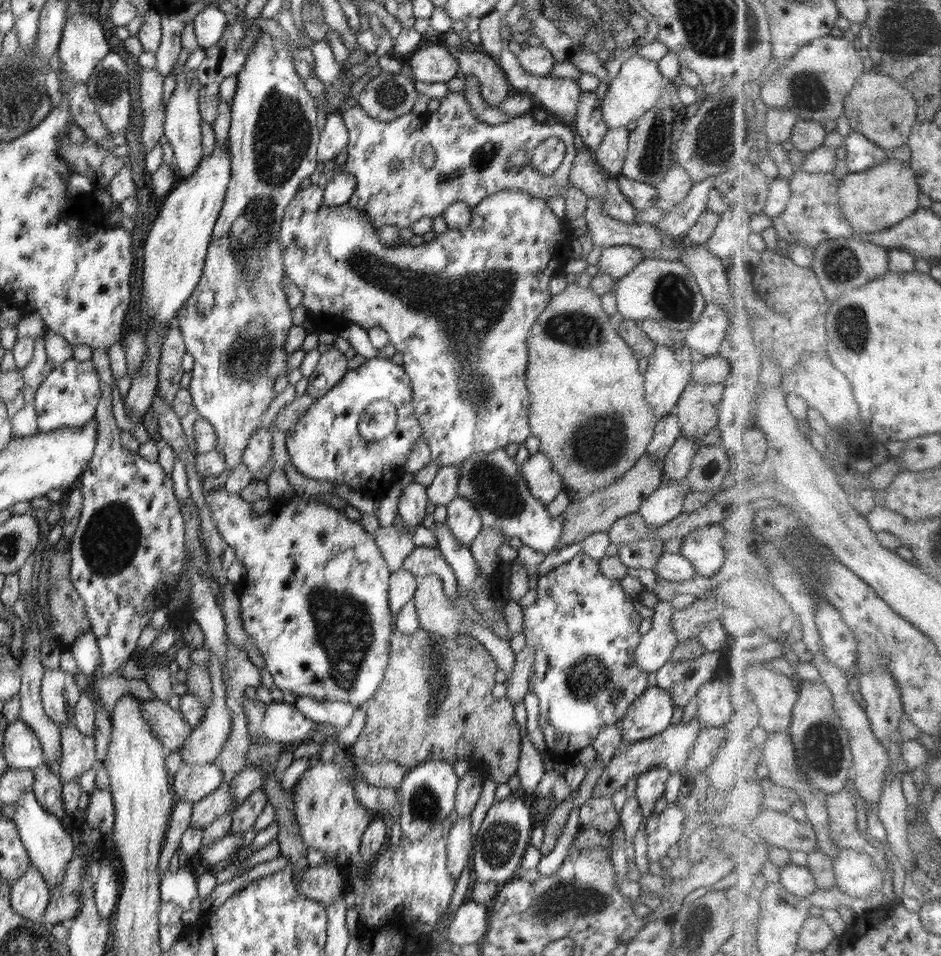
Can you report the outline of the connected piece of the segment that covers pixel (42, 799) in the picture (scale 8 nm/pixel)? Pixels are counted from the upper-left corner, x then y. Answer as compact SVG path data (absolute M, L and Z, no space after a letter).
M45 763L33 768L32 771L35 781L33 782L31 791L35 794L37 801L50 814L62 819L68 813L63 805L63 782L60 776L54 774Z

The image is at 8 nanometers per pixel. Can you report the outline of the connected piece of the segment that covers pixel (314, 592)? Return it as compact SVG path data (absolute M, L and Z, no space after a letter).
M225 487L220 491L214 490L214 493L205 495L208 501L212 518L216 521L217 529L220 531L222 538L234 548L237 561L246 568L246 575L243 576L239 584L238 600L240 602L240 617L242 619L243 630L251 638L253 646L256 646L262 658L266 661L266 669L272 675L274 687L284 692L292 692L298 697L304 696L313 698L318 702L334 702L344 700L357 708L362 706L378 690L380 683L388 667L390 637L394 632L393 623L395 616L390 611L388 604L389 578L391 577L390 569L383 559L380 549L376 546L373 533L368 533L358 521L350 520L343 511L334 509L326 503L318 503L315 496L304 496L301 498L293 494L284 503L278 505L277 511L268 511L262 516L253 513L252 504L244 501L240 495L228 494Z

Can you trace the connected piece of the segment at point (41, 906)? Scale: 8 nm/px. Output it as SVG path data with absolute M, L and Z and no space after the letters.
M29 863L26 873L12 884L10 894L9 903L16 914L27 921L42 920L51 892L33 864Z

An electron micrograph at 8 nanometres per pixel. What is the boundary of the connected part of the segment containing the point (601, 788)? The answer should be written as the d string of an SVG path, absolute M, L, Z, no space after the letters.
M694 717L688 722L677 722L666 728L664 732L656 734L651 738L645 739L632 744L627 744L623 750L613 755L613 758L606 764L593 789L593 797L600 798L603 796L612 796L614 792L625 788L626 783L632 776L642 774L647 768L652 766L661 766L667 768L670 773L683 772L687 758L698 739L698 734L704 728L703 722Z

